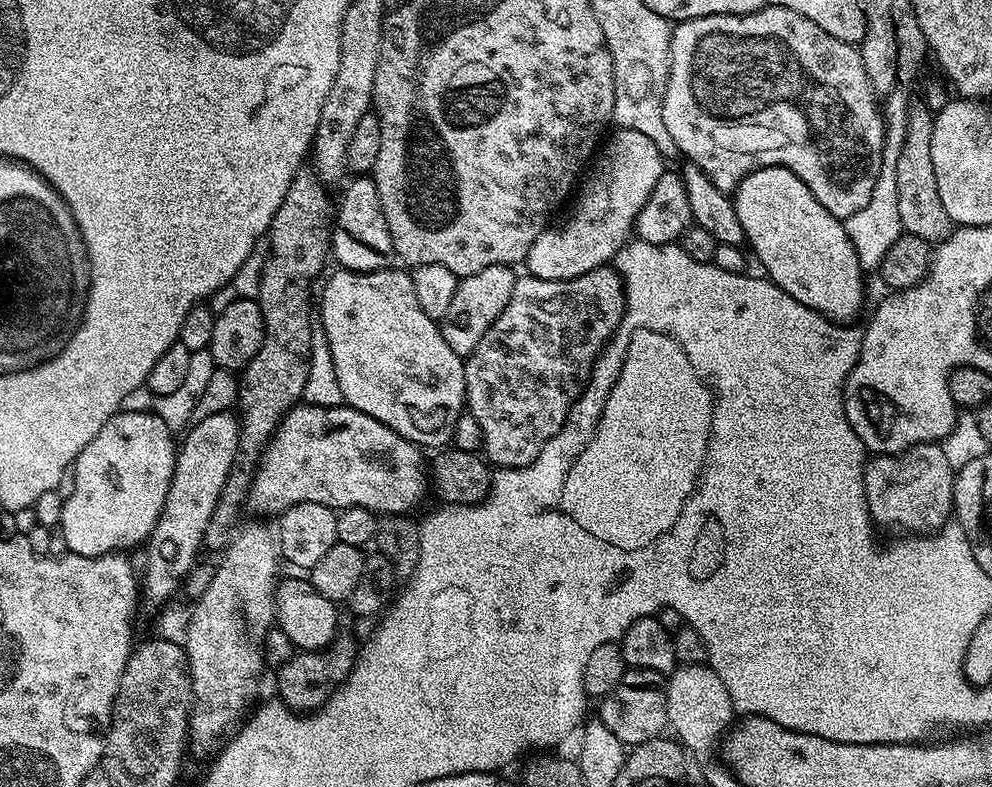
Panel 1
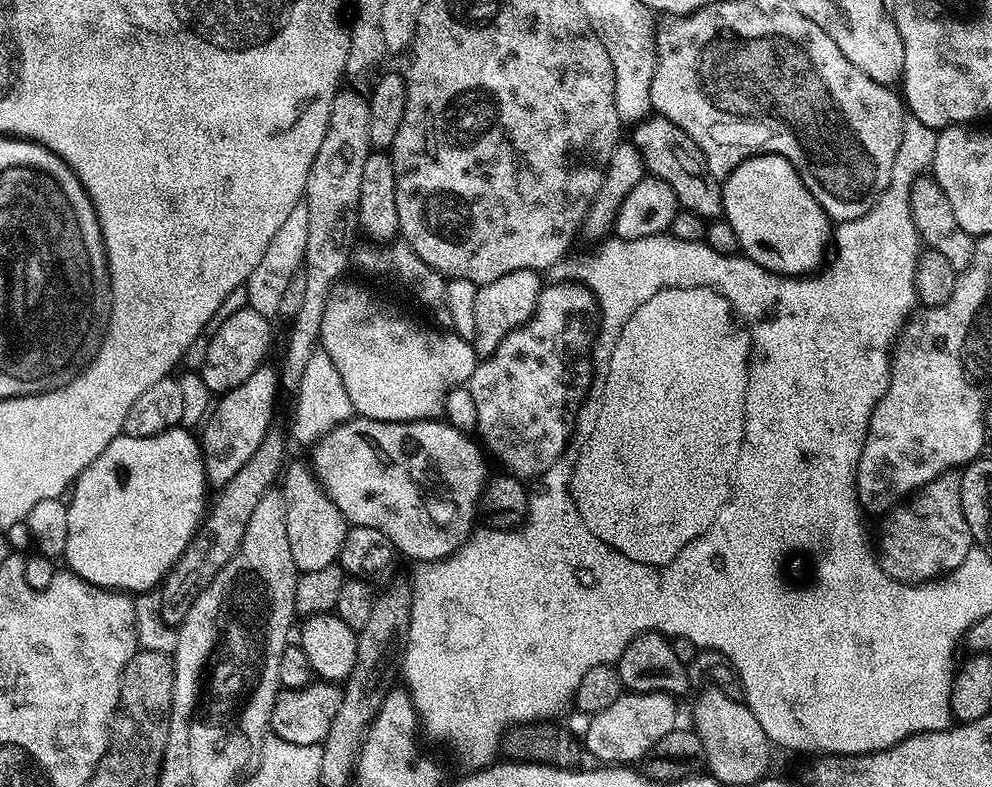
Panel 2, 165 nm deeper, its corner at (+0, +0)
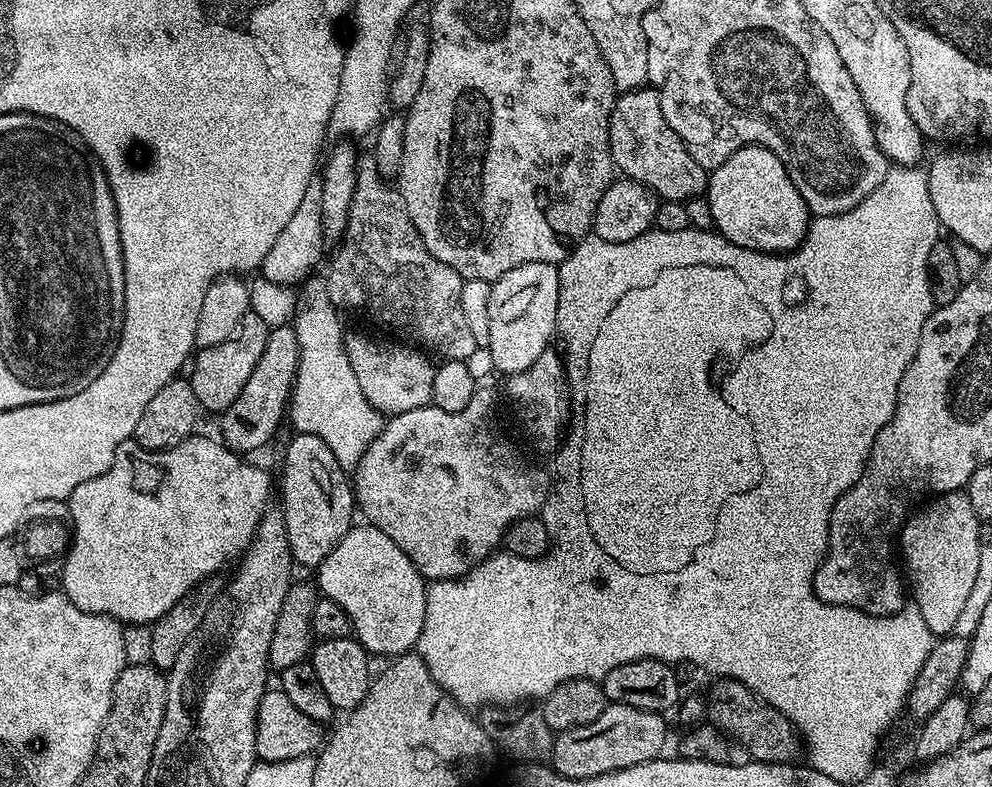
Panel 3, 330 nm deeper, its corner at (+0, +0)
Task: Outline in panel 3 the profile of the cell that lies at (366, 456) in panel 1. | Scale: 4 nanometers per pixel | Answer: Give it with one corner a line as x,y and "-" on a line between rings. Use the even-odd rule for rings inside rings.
488,386
477,387
474,398
470,398
470,406
466,406
466,410
461,412
447,412
441,408
429,406
395,413
380,429
374,442
370,442
370,446
364,451
354,469
354,500
359,511
361,508
368,515
365,516
367,523
382,530
386,534
386,538
390,538
399,546
402,554
406,554
406,558
410,558
410,562
414,562
420,575
428,582
432,582
432,580
451,582
464,577
471,568
477,568
487,556
492,555
505,543
509,526
515,520
521,520
523,516
537,515
543,509
544,502
550,495
549,473
547,476
542,469
527,464
502,437
496,436
496,396
490,389
484,387

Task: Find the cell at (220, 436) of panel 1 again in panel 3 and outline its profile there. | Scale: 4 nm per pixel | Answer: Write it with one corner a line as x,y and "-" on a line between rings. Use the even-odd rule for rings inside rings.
286,323
280,327
273,327
266,338
266,350
262,350
262,358
258,358
258,366
246,378
246,386
242,386
242,394
234,398
232,405
219,417
220,433
219,439
229,448
231,452
237,454
248,454
244,452
256,452
276,431
280,428
280,419
285,419
286,409
290,404
292,386
296,382
296,367
300,361
300,343
295,327
291,323

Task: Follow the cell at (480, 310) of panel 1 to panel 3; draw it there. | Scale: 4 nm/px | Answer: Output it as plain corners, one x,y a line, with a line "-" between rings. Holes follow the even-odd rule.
546,262
514,266
492,284
490,294
490,338
486,347
494,358
494,369
505,377
526,370
538,362
556,332
559,267

